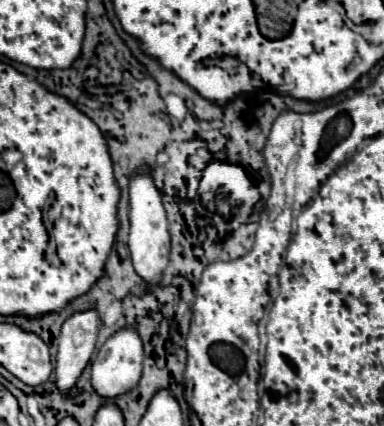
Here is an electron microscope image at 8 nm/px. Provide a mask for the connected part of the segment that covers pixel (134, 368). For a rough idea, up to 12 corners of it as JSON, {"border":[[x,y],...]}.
{"border":[[134,328],[112,334],[92,362],[102,398],[132,392],[142,378]]}

